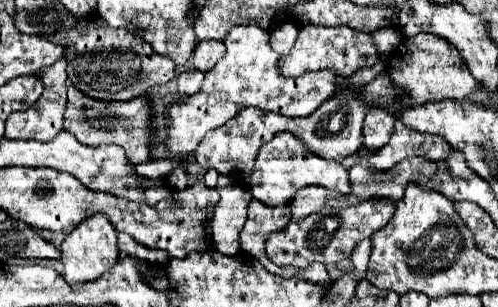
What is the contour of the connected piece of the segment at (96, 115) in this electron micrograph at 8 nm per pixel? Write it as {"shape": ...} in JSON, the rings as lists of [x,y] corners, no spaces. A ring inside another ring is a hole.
{"shape":[[[68,86],[68,104],[64,110],[64,130],[76,136],[76,140],[84,146],[100,146],[100,144],[118,144],[126,150],[132,162],[142,164],[150,162],[152,150],[152,110],[150,98],[138,96],[128,102],[104,102],[86,96],[76,86]],[[148,106],[148,110],[146,110]]]}

